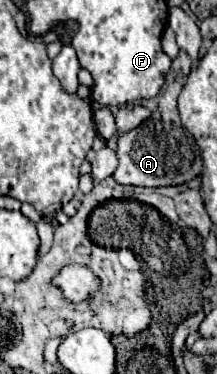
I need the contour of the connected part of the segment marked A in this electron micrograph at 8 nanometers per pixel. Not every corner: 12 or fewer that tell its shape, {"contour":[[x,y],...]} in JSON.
{"contour":[[170,83],[148,123],[120,133],[116,183],[162,187],[200,175]]}

